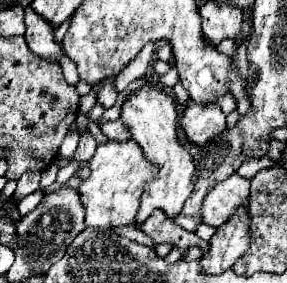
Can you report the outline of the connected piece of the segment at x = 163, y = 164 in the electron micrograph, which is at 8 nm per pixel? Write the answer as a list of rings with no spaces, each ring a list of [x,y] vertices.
[[[145,85],[137,91],[133,91],[123,107],[121,107],[121,121],[129,127],[133,139],[137,145],[143,149],[143,155],[149,157],[151,165],[159,167],[159,173],[151,183],[145,185],[143,195],[141,195],[141,207],[135,217],[135,225],[139,227],[151,213],[153,209],[161,209],[167,217],[175,219],[181,209],[185,199],[191,195],[191,189],[195,185],[195,163],[193,157],[189,155],[187,147],[183,147],[177,139],[177,107],[175,101],[159,89],[153,89],[151,85]]]

